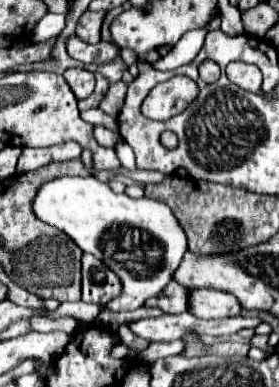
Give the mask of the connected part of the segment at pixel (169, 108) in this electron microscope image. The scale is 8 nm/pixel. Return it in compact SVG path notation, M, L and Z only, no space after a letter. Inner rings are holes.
M174 76L150 90L144 100L144 116L150 120L170 120L174 114L180 114L194 102L198 96L198 84L184 76Z

